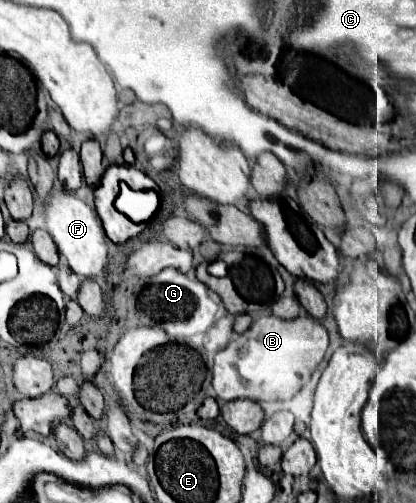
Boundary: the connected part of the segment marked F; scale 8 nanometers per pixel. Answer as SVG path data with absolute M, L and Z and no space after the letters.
M55 181L53 185L51 199L45 205L45 215L47 215L49 235L53 237L59 253L67 257L69 267L85 279L99 281L101 277L105 277L107 235L103 231L99 215L87 203L83 203L73 191L65 191L65 187L59 181Z

